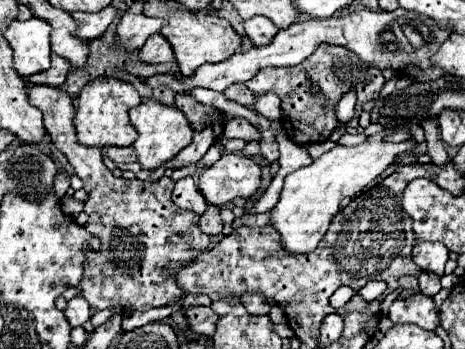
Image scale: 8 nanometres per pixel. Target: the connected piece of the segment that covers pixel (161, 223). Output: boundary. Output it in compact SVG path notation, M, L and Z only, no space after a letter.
M31 82L25 84L25 90L29 102L43 112L45 128L55 148L67 156L75 174L85 182L85 190L89 192L85 202L89 222L85 228L101 240L101 250L91 252L85 262L85 280L81 282L83 298L89 302L91 312L145 312L179 300L183 294L177 284L173 284L173 276L169 276L169 264L181 264L189 252L205 250L209 246L209 236L201 234L197 226L199 214L179 208L171 200L175 182L167 176L157 182L115 178L103 164L101 148L81 146L77 142L73 128L75 108L73 98L67 92Z

